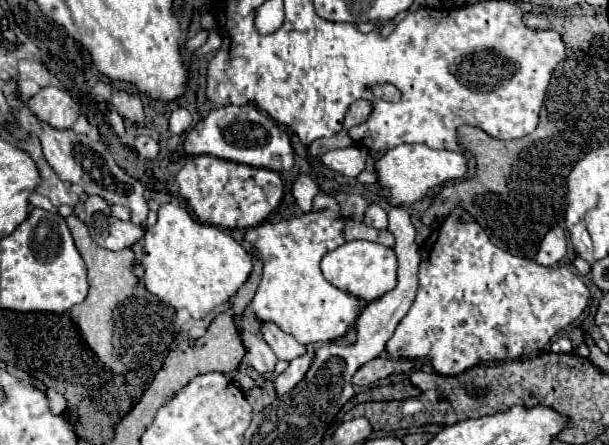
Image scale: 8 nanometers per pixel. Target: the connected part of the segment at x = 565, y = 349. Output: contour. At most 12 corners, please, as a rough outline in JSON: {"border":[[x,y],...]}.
{"border":[[567,337],[551,343],[553,353],[571,353],[573,343]]}

